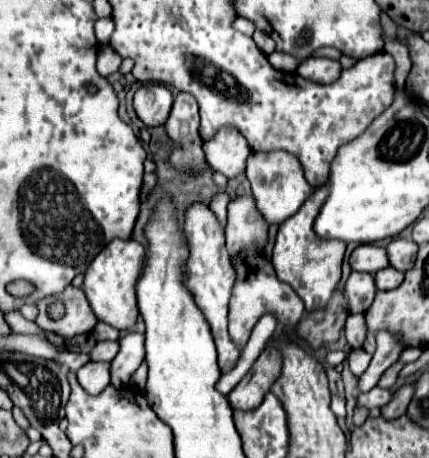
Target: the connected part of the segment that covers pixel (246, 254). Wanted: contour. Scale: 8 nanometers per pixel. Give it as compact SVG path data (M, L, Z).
M239 195L235 197L229 207L227 207L227 225L225 225L225 235L227 235L227 251L231 257L231 265L235 269L235 285L229 301L229 335L231 341L243 349L253 325L261 319L265 313L273 313L277 321L285 327L295 325L305 313L303 301L297 297L297 293L283 281L275 277L275 269L269 259L259 257L267 245L267 221L261 217L261 213L255 209L255 201L251 195Z

